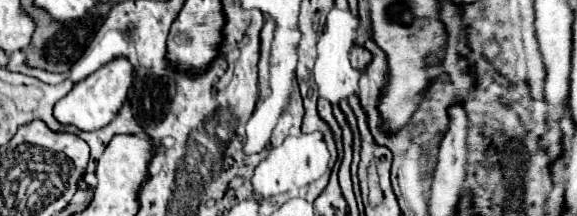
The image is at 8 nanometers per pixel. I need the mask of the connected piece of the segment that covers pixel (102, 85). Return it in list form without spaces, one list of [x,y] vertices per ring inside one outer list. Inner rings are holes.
[[[123,56],[115,58],[109,64],[101,66],[97,72],[93,72],[91,76],[87,76],[85,80],[77,82],[73,86],[73,90],[55,104],[53,116],[57,118],[57,122],[61,122],[65,126],[75,126],[85,132],[99,130],[117,116],[121,104],[127,98],[127,90],[129,90],[131,82],[133,82],[131,62],[127,62],[127,58],[123,58]]]

